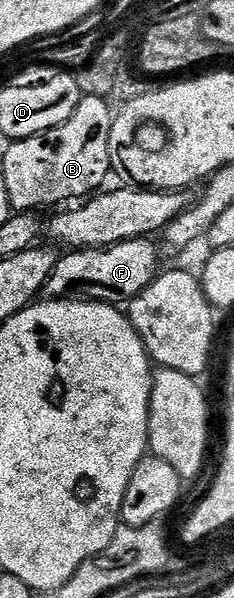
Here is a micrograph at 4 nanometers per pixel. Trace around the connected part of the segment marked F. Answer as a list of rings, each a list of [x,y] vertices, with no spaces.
[[[140,237],[106,245],[104,249],[74,249],[66,252],[66,257],[65,254],[58,256],[45,284],[44,296],[49,299],[84,299],[106,303],[131,302],[158,277],[162,268],[155,242]]]

